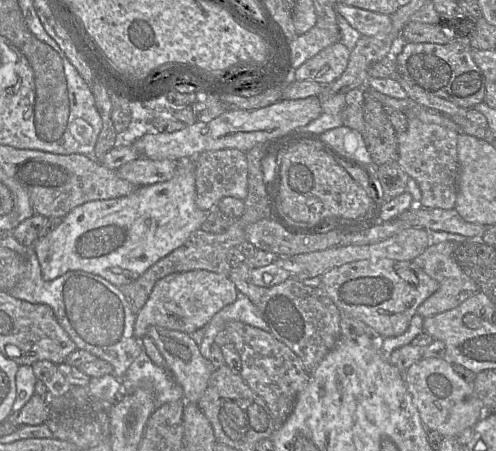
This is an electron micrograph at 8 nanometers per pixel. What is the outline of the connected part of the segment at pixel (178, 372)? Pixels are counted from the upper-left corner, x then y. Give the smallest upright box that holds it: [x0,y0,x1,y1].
[147,326,212,405]

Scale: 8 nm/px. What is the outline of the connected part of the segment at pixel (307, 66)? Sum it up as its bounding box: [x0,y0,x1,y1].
[294,41,350,85]

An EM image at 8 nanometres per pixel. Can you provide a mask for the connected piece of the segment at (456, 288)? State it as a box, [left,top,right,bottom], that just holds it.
[413,241,478,317]

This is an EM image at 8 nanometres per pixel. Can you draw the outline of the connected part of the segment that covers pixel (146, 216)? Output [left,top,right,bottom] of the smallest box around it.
[33,159,209,287]

